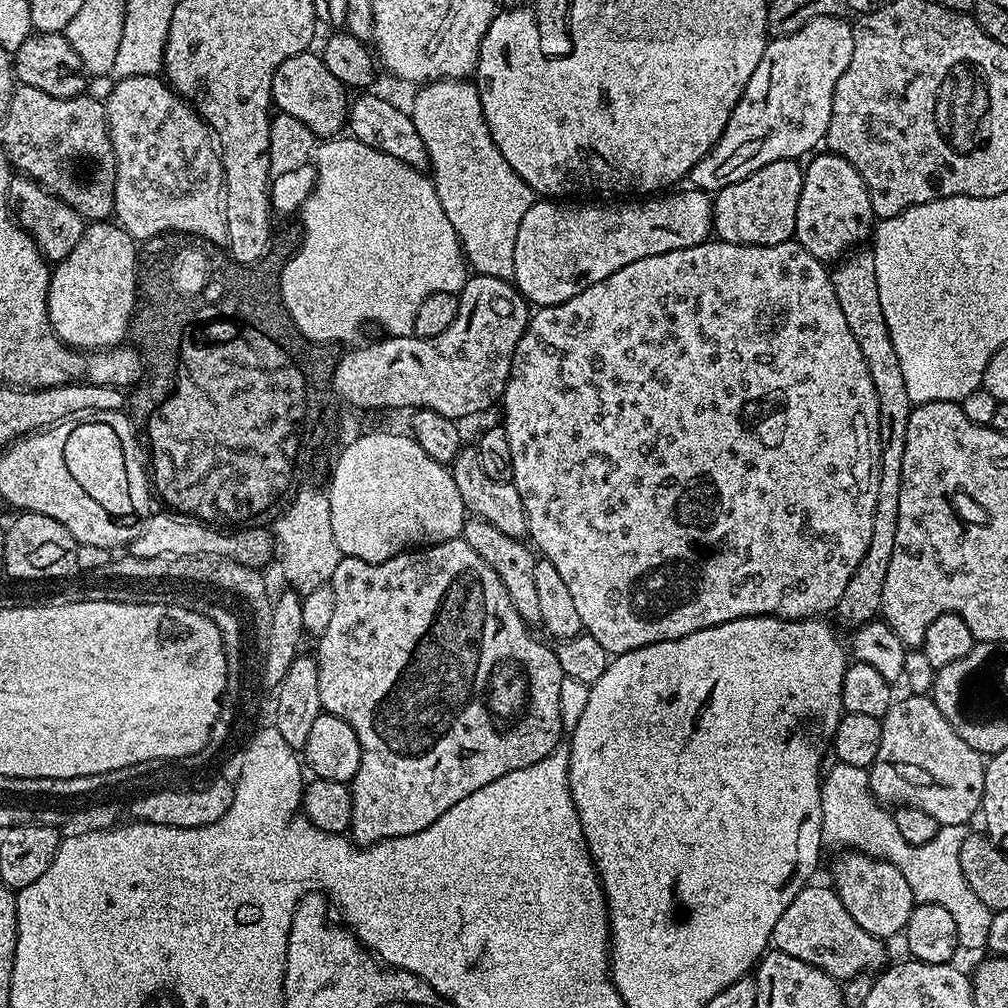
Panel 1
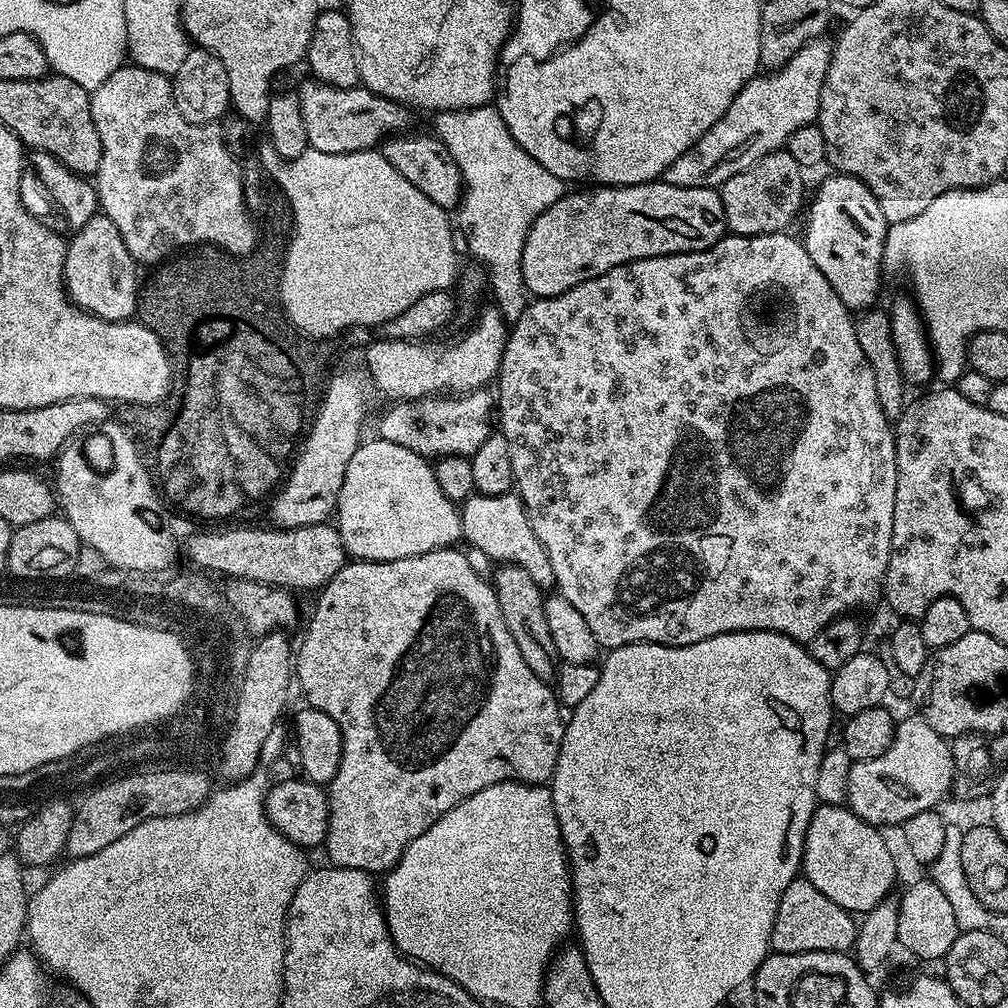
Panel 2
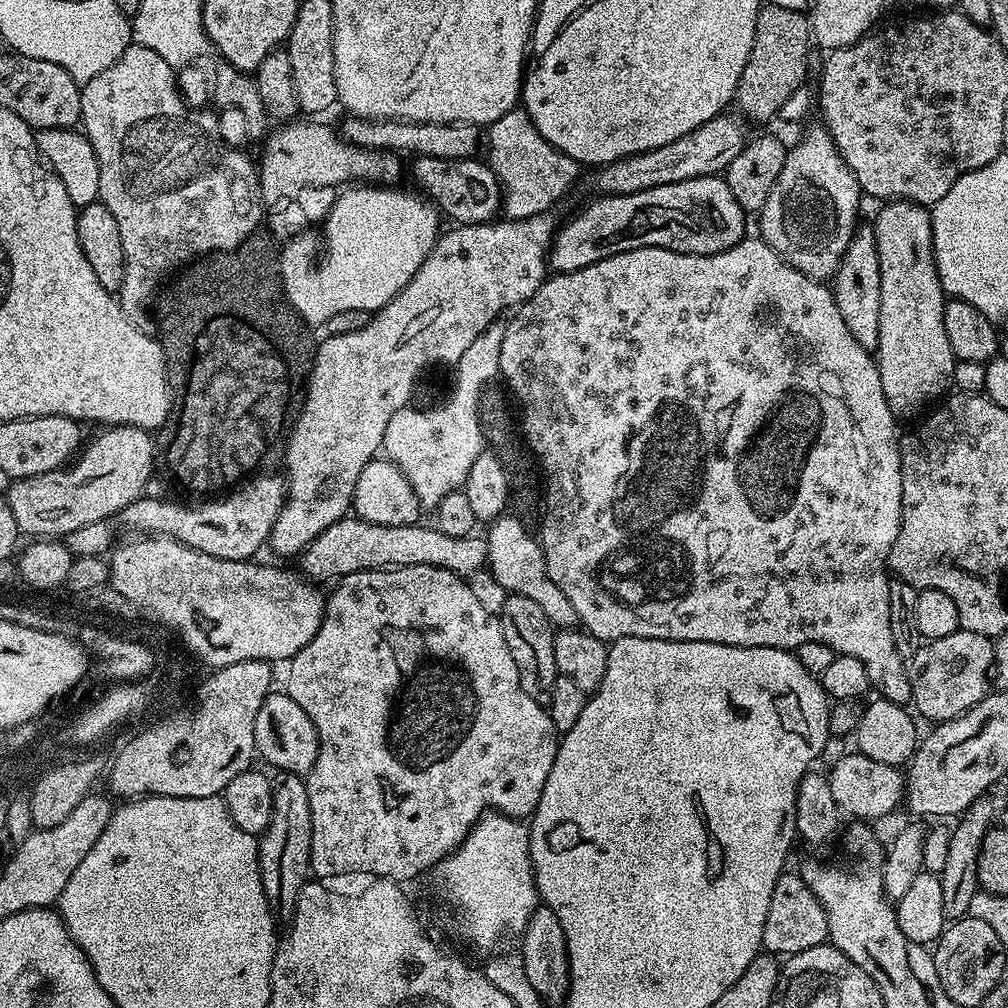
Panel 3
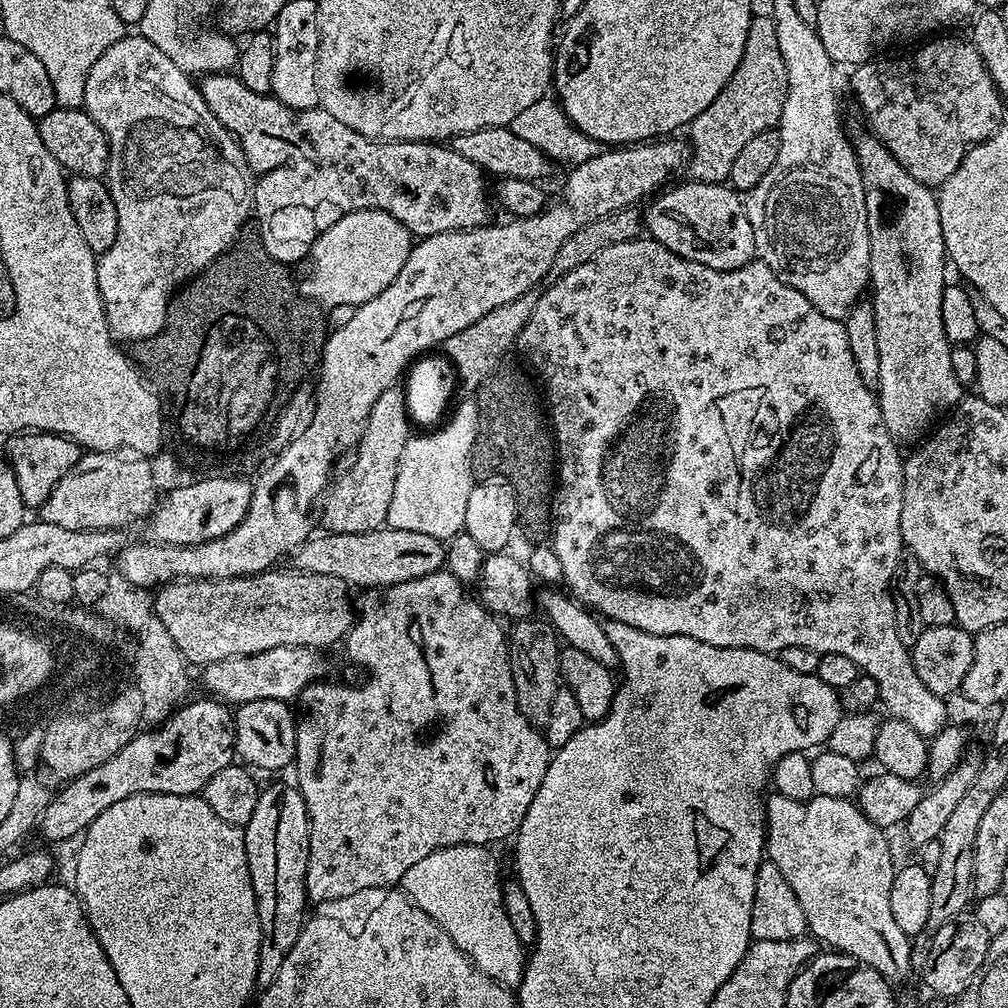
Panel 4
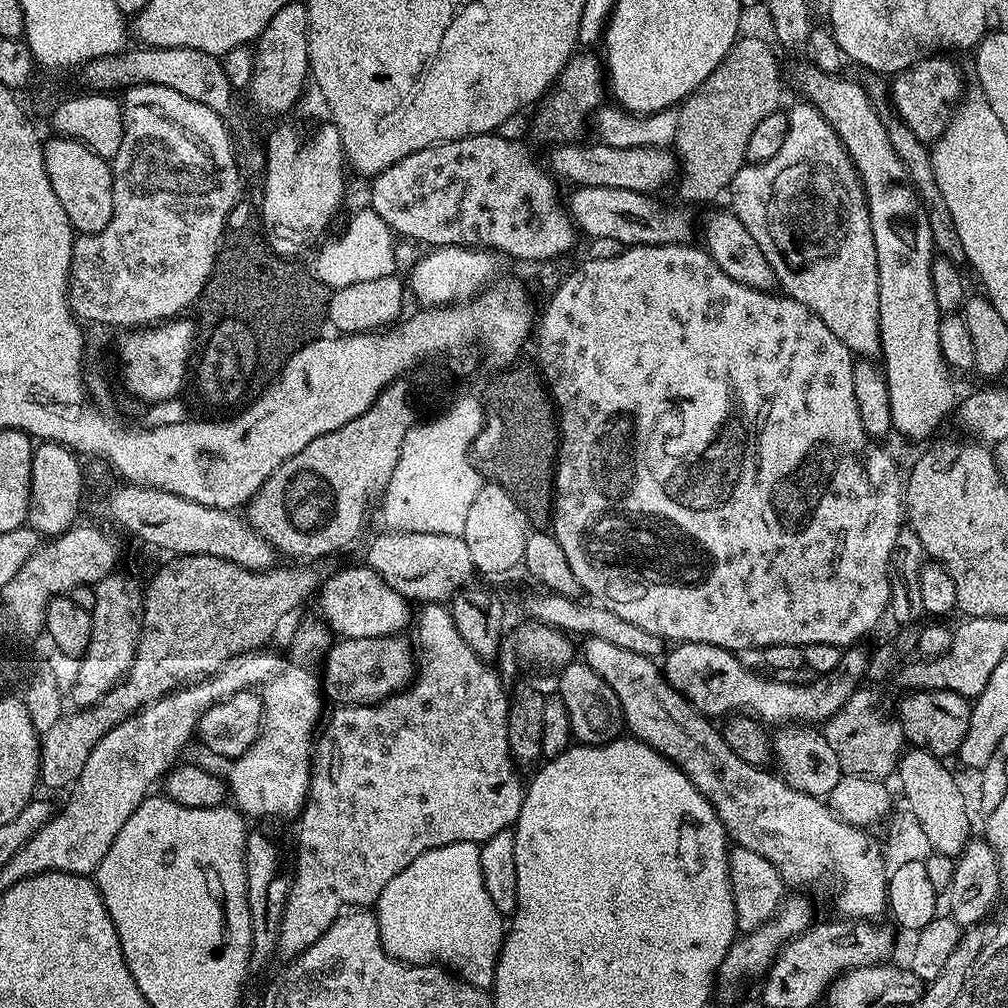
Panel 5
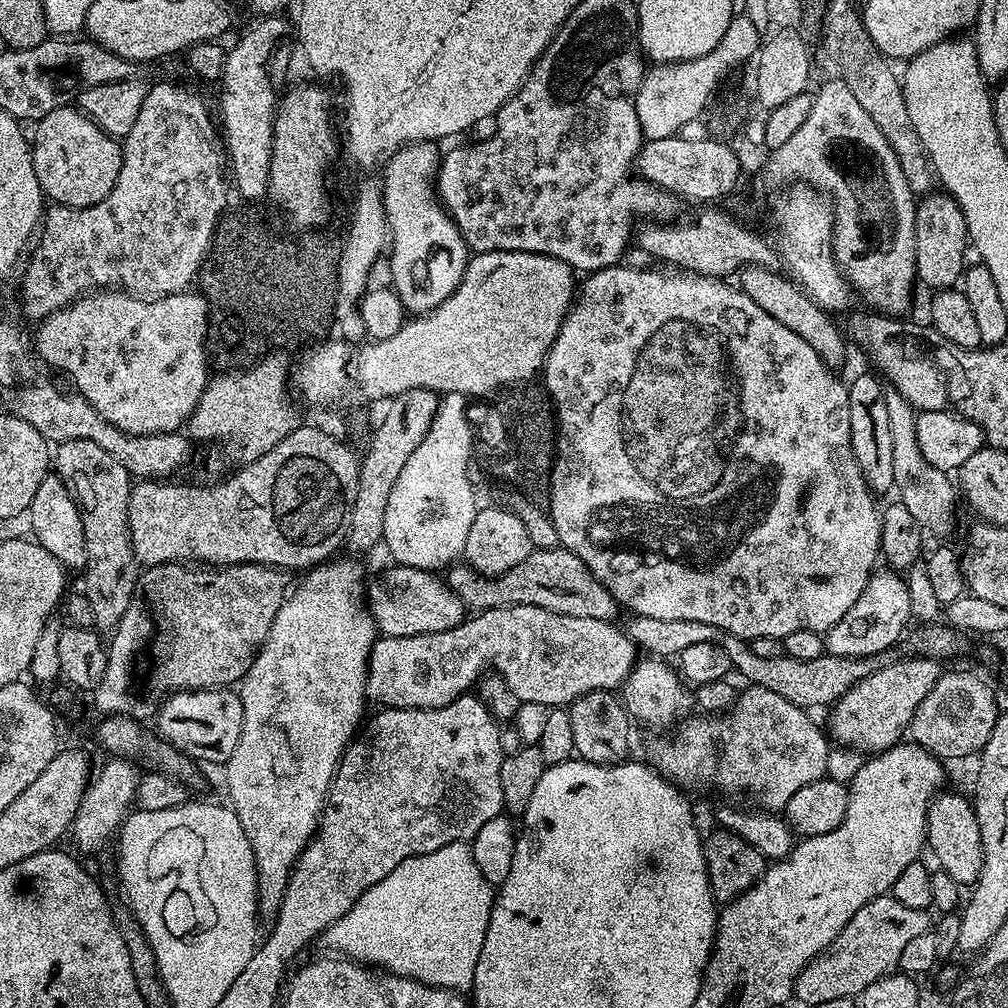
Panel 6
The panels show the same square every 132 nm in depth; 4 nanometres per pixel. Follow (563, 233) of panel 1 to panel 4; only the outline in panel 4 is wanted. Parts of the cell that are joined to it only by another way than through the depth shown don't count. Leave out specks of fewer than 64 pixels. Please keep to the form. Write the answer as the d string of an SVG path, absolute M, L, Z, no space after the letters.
M687 183L680 184L677 188L669 187L667 190L661 191L647 205L647 207L649 206L648 212L646 208L643 213L647 235L658 241L662 246L666 246L666 250L676 252L690 262L702 262L702 266L710 266L710 270L729 272L753 263L757 259L754 230L750 226L750 218L744 209L744 200L741 193L727 183Z

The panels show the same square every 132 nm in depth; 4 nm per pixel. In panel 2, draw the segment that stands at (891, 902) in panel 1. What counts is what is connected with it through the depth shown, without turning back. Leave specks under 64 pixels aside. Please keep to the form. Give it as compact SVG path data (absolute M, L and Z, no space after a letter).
M820 804L810 818L804 843L803 879L810 881L814 890L822 890L830 902L838 902L847 912L863 914L869 912L878 902L893 895L892 887L896 884L896 860L884 841L884 836L875 824L867 824L858 814L844 804Z

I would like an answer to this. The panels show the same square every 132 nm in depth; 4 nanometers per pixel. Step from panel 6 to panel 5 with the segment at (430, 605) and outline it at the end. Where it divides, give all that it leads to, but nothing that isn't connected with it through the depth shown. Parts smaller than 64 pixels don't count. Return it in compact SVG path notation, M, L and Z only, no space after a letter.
M367 566L344 568L333 576L331 573L320 586L319 600L323 623L333 633L336 631L337 637L346 640L394 636L403 633L403 628L407 624L409 627L414 620L414 612L408 609L410 600L391 588L379 573Z

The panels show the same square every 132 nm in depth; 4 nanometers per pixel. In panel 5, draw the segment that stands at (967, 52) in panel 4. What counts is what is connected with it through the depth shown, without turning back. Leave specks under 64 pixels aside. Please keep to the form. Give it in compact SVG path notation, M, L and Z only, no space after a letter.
M948 58L920 60L904 72L897 72L890 80L890 100L896 107L895 115L920 141L934 142L948 128L961 103L960 72Z

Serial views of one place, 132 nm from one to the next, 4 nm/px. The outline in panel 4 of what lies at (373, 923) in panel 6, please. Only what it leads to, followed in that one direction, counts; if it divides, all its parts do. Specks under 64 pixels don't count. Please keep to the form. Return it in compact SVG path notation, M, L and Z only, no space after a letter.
M455 844L452 847L439 848L419 862L414 862L401 880L402 890L407 893L413 904L424 913L430 914L442 930L446 930L451 941L466 954L476 968L482 970L491 980L498 981L507 988L520 985L526 963L526 950L503 908L503 885L498 876L498 862L489 847L480 844Z

